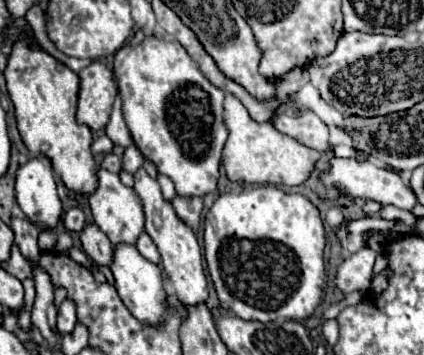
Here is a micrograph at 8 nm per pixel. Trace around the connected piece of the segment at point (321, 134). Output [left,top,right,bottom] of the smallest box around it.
[274,105,330,153]

